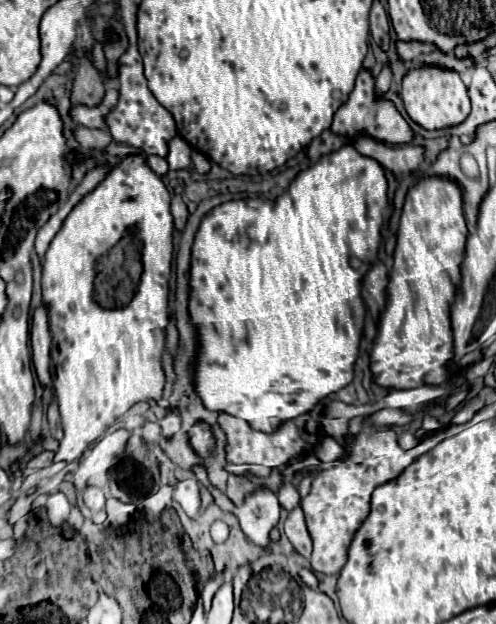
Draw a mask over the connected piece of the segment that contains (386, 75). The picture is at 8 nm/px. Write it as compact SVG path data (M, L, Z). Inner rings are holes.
M385 64L381 73L376 77L375 90L376 95L383 97L389 90L392 80L392 72L389 65Z

